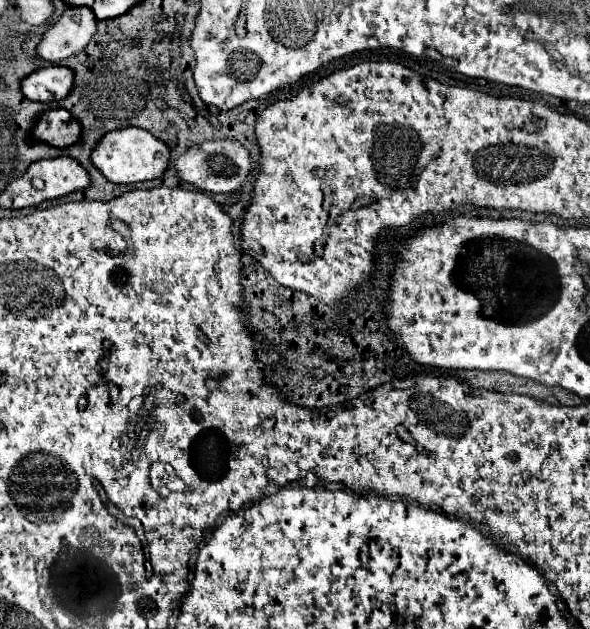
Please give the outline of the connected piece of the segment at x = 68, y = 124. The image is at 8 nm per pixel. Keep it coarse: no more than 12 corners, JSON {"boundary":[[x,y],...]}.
{"boundary":[[48,110],[34,138],[68,148],[82,138],[82,124],[68,110]]}

